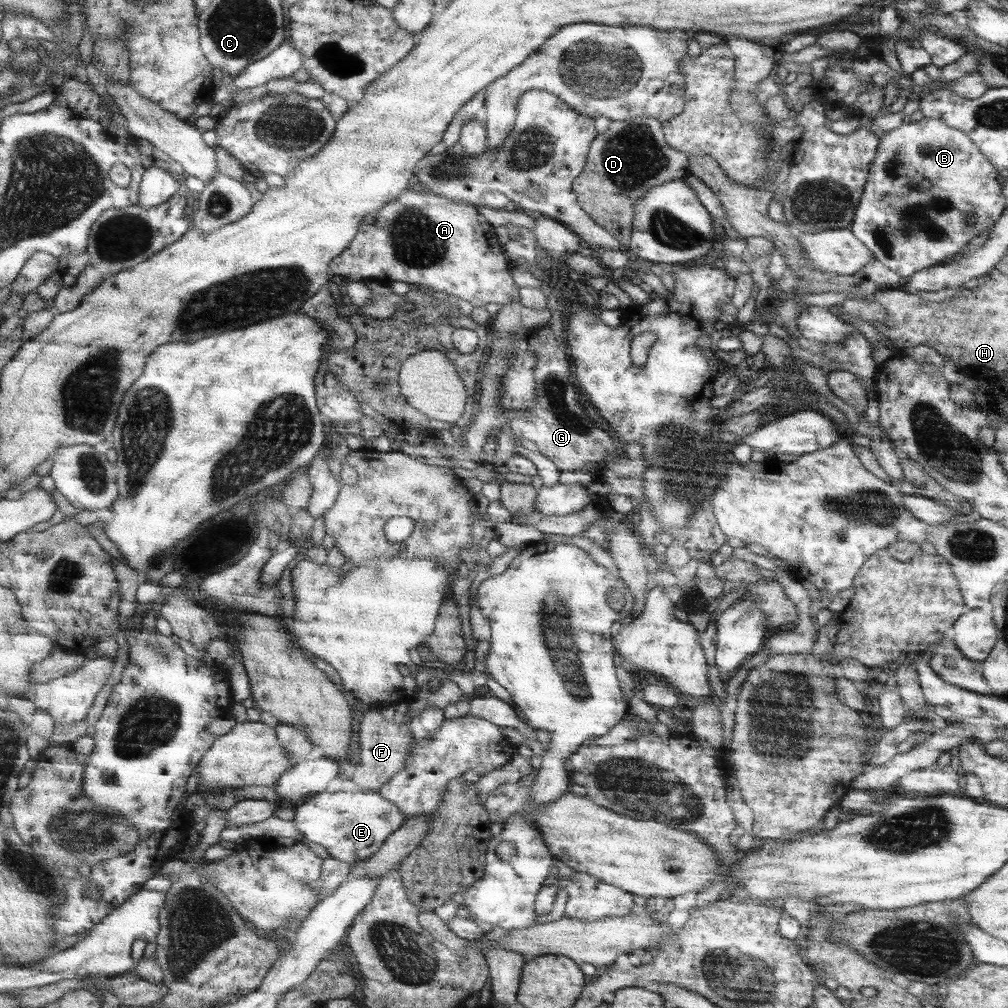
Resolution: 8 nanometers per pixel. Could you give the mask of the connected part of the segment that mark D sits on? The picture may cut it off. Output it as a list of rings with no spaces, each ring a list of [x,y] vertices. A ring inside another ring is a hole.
[[[658,118],[611,121],[608,129],[593,140],[584,172],[576,178],[578,201],[597,224],[616,235],[628,248],[634,233],[636,204],[653,188],[687,177],[689,157],[666,142],[664,124]]]

